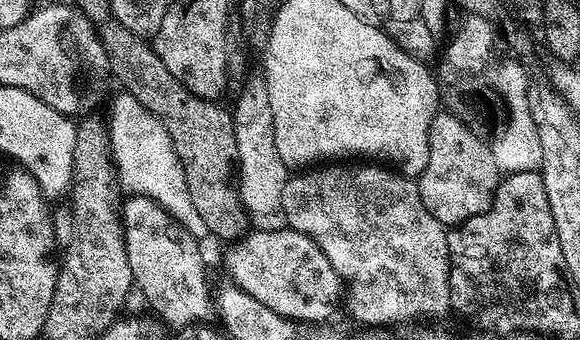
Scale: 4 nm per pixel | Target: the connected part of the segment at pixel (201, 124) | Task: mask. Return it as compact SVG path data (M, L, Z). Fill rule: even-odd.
M108 24L103 26L102 39L112 63L112 74L123 92L134 95L134 99L166 127L186 171L190 197L194 199L194 207L198 207L198 215L210 223L249 220L250 214L240 198L239 184L234 180L240 155L233 114L224 110L220 101L202 99L178 83L145 38L126 31L121 25Z

